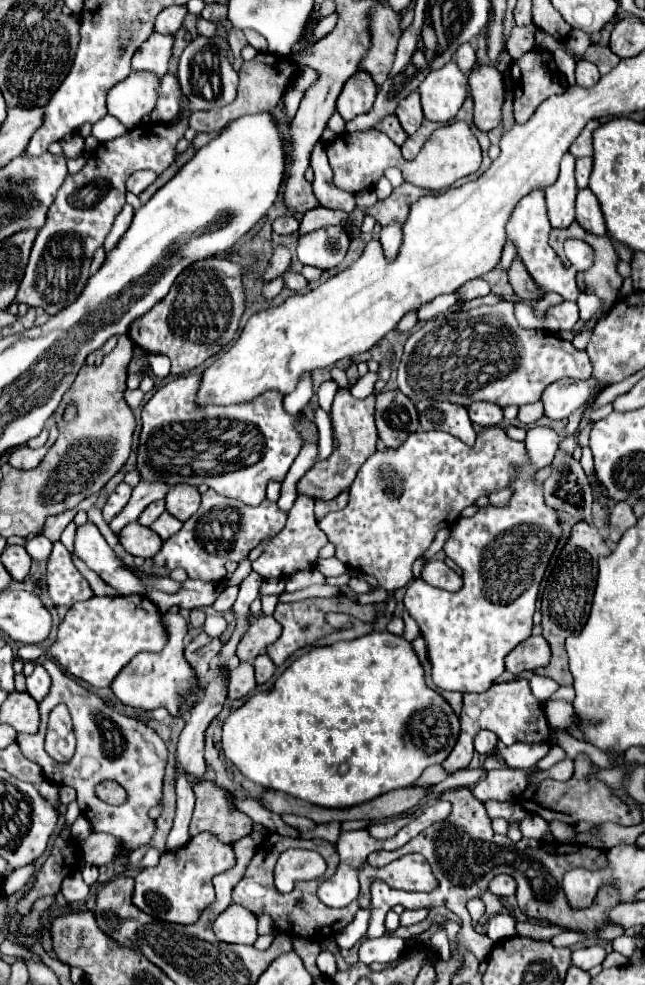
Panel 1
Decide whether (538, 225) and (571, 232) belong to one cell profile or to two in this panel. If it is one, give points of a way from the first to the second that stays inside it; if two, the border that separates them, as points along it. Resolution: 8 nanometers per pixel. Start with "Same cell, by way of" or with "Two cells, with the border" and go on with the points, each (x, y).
Two cells, with the border (552, 229), (548, 239), (549, 246), (555, 250), (563, 266), (566, 269), (570, 269)

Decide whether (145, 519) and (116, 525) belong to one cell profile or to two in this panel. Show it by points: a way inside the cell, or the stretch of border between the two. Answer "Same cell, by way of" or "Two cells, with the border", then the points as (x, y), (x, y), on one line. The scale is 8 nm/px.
Two cells, with the border (138, 521), (143, 510), (151, 502), (164, 499)

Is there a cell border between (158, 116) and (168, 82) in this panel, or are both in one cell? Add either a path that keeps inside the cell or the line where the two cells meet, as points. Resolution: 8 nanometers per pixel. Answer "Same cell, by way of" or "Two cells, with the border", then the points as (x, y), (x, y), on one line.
Same cell, by way of (169, 102)

